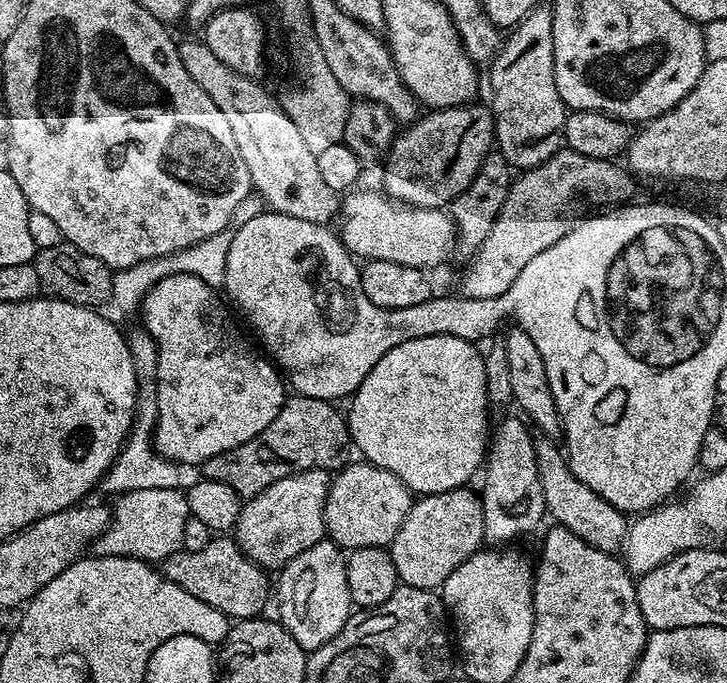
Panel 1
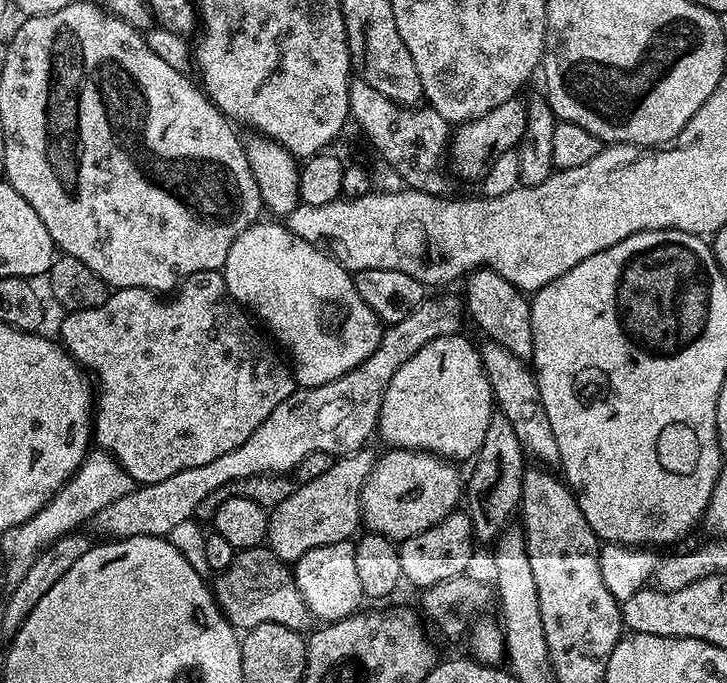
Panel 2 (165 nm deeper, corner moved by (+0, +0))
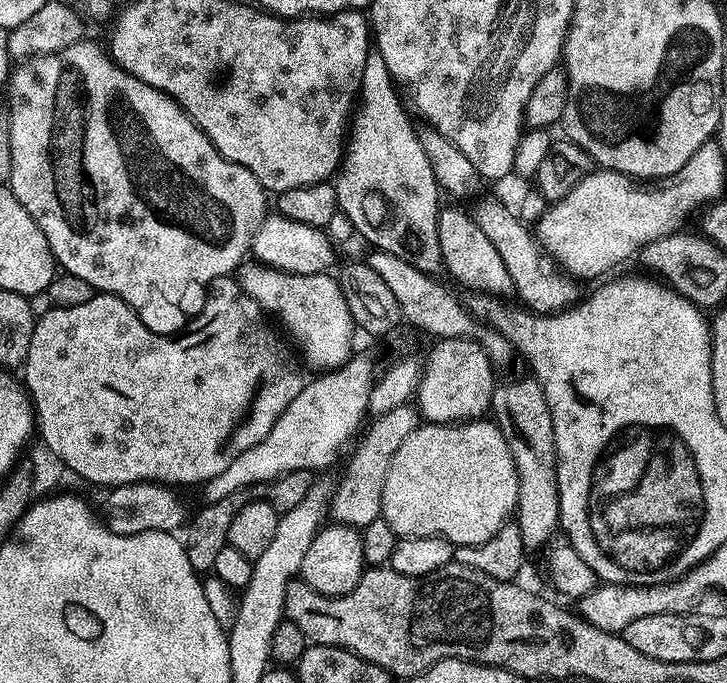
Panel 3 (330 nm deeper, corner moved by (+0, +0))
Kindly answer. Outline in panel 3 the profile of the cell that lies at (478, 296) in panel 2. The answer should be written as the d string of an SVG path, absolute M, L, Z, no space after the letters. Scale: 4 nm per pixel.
M441 207L436 221L438 242L440 243L440 258L442 268L445 268L458 283L472 292L485 292L488 296L512 296L514 289L510 270L506 270L506 262L494 250L490 238L486 238L482 226L468 213L460 208Z

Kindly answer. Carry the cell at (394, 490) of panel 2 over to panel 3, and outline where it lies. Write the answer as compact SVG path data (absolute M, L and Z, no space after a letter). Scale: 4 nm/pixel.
M477 418L467 422L457 422L455 424L429 424L421 423L414 430L414 434L409 434L402 446L398 446L398 451L394 453L394 458L390 458L390 470L386 470L386 482L382 486L382 506L380 515L382 519L394 530L394 534L399 538L402 536L441 536L449 540L454 546L466 544L481 544L494 534L498 534L500 527L515 513L518 502L518 474L516 473L516 463L510 454L510 446L506 446L506 438L502 438L502 430L491 419Z

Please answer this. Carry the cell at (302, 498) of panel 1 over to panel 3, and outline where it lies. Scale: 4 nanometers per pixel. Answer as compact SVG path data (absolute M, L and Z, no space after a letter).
M408 402L380 412L377 417L372 425L369 423L363 429L359 437L360 445L353 450L352 457L348 460L348 469L345 470L336 493L330 496L331 519L335 523L346 524L357 530L362 530L370 522L381 519L382 486L386 482L386 470L390 470L390 458L394 458L398 446L402 446L402 441L409 434L414 434L414 430L418 427L417 409Z

